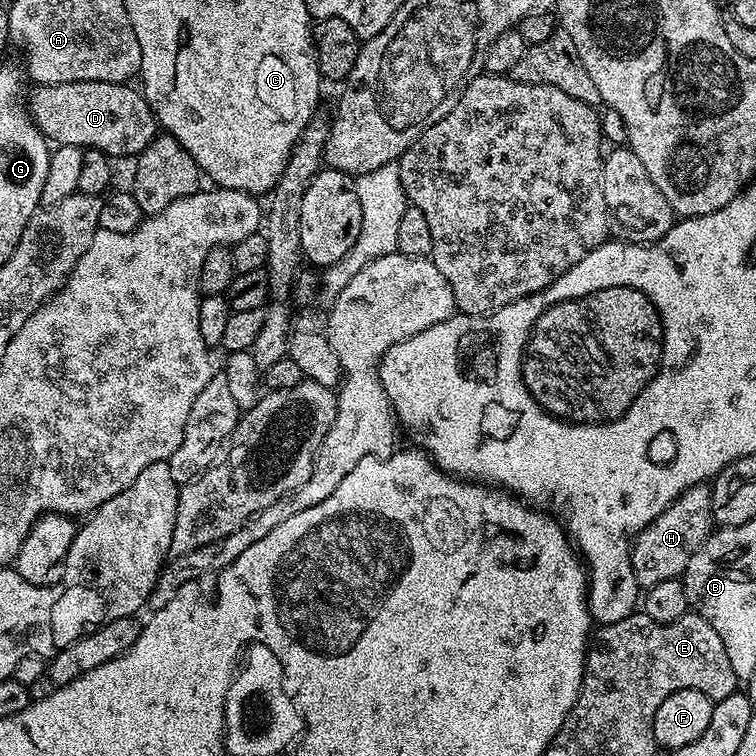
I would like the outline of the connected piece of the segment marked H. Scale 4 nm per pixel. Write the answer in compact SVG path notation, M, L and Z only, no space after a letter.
M695 484L690 490L683 492L666 511L658 514L654 522L643 525L637 531L640 532L637 536L635 533L630 544L630 555L634 578L641 589L658 586L658 582L681 579L690 558L694 558L696 551L713 531L712 489L708 484Z

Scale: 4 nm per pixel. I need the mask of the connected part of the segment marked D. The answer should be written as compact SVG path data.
M114 82L42 84L27 93L26 107L38 130L53 145L97 148L109 158L135 158L158 135L158 125L143 91L135 92L132 87L131 83Z

